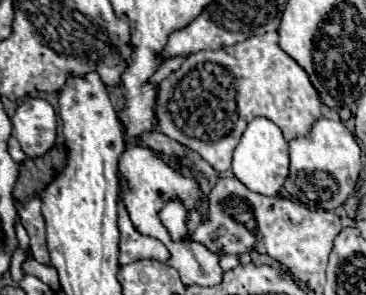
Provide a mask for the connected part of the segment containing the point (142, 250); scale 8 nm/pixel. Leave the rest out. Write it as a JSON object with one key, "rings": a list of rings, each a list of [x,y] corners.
{"rings":[[[120,180],[120,192],[118,192],[118,228],[120,228],[120,254],[118,254],[118,262],[120,266],[132,264],[136,260],[142,258],[154,258],[160,262],[166,262],[170,258],[168,248],[150,236],[140,234],[126,210],[124,204],[124,190],[126,190],[126,182]]]}

